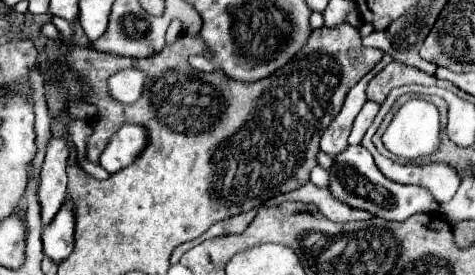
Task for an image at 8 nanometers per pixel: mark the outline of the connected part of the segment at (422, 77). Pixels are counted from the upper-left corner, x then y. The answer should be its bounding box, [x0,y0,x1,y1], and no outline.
[366,61,441,103]

